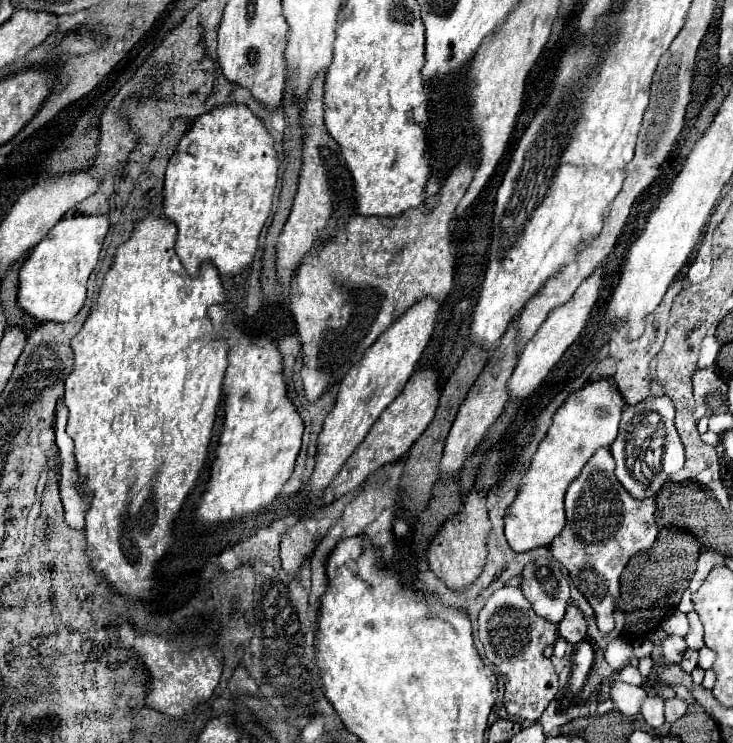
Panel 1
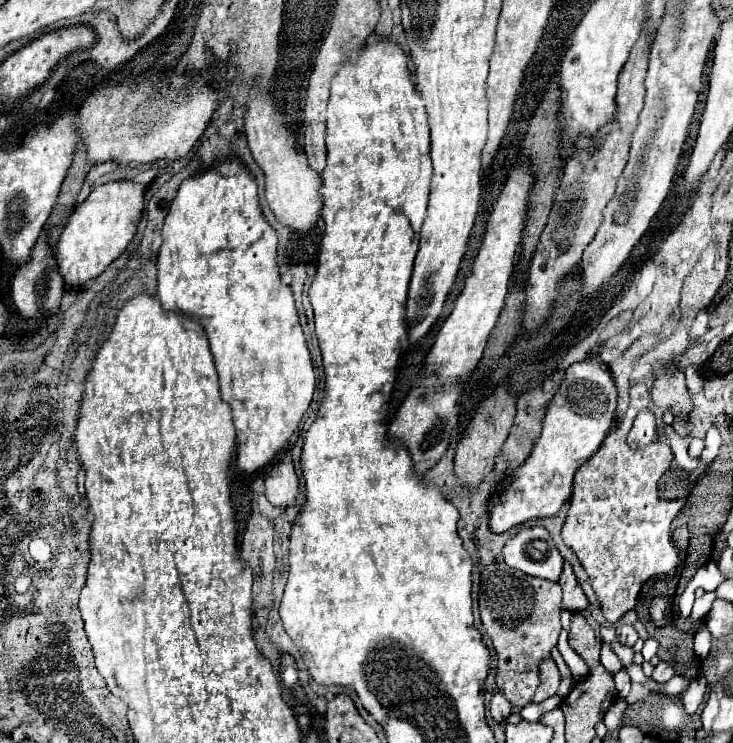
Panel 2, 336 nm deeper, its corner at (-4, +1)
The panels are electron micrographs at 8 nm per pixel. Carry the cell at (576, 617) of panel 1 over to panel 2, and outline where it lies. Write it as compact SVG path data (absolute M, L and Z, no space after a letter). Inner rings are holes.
M564 562L564 570L562 576L558 578L558 584L562 586L562 606L570 612L584 612L588 608L588 598L584 594L584 590L580 588L570 562Z

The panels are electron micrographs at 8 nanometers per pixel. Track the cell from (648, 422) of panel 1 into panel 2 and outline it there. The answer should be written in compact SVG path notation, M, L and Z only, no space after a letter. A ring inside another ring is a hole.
M642 410L632 424L632 430L628 434L628 444L632 448L644 448L652 444L656 438L658 438L656 416L650 410Z

